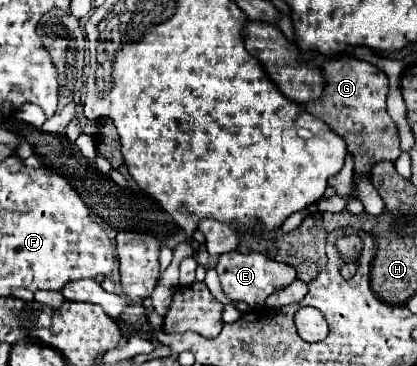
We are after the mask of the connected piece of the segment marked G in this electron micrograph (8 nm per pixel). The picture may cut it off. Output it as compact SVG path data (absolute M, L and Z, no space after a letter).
M337 55L333 61L325 61L321 69L325 77L325 99L305 103L305 109L311 115L323 119L337 135L347 141L347 151L355 159L355 173L369 175L373 163L395 161L401 155L401 149L397 127L385 109L389 91L387 75L375 65L353 55Z

